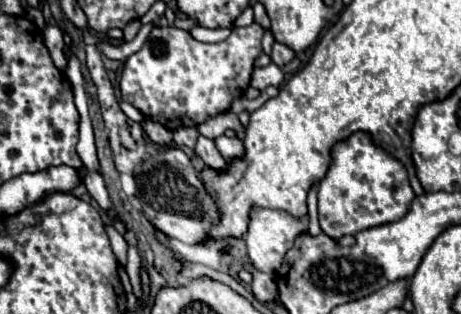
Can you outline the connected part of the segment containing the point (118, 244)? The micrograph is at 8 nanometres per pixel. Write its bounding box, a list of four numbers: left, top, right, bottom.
[104,225,128,265]

